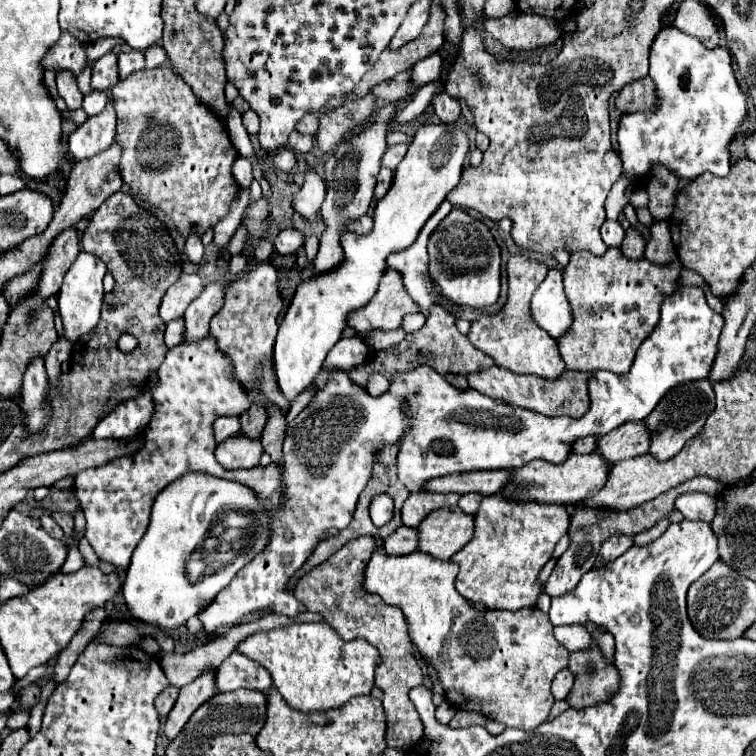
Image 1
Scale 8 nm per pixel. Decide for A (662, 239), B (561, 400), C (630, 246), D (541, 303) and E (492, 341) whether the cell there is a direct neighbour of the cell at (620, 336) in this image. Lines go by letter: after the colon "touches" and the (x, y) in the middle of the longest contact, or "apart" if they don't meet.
A: touches (658, 263)
B: touches (576, 370)
C: touches (628, 257)
D: touches (568, 302)
E: touches (559, 354)

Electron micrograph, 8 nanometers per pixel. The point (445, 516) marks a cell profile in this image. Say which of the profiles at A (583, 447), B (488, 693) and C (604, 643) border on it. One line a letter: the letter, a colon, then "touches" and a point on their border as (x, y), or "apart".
A: apart
B: touches (433, 556)
C: apart

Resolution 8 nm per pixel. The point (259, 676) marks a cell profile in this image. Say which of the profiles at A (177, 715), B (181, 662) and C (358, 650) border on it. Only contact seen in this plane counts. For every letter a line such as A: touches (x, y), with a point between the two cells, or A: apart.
A: touches (214, 681)
B: touches (225, 658)
C: touches (257, 663)

